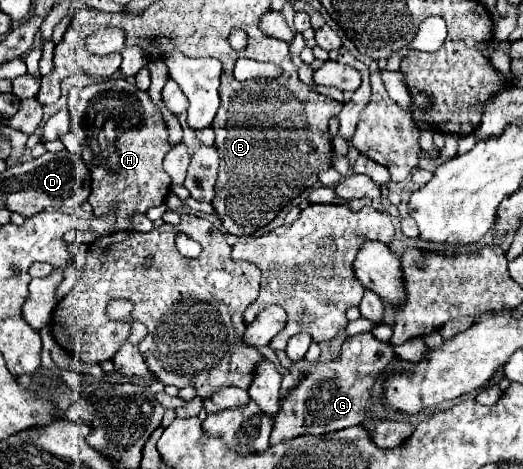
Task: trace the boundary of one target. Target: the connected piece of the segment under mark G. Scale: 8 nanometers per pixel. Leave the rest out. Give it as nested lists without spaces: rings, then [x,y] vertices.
[[[370,332],[348,338],[342,346],[342,358],[330,360],[326,364],[312,364],[306,378],[282,400],[282,416],[278,416],[278,424],[274,424],[270,446],[304,434],[322,436],[368,422],[366,410],[370,386],[384,376],[382,372],[386,368],[398,368],[392,344],[376,340]]]

